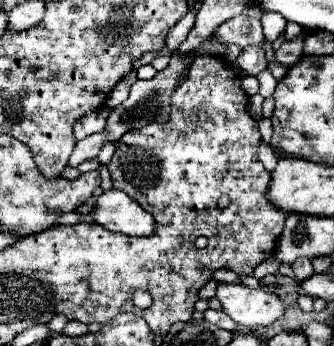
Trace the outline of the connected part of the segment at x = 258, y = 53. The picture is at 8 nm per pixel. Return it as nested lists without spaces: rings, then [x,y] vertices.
[[[249,46],[245,48],[239,58],[237,64],[251,76],[257,76],[259,72],[263,72],[267,68],[267,58],[265,58],[265,50],[259,46]]]

